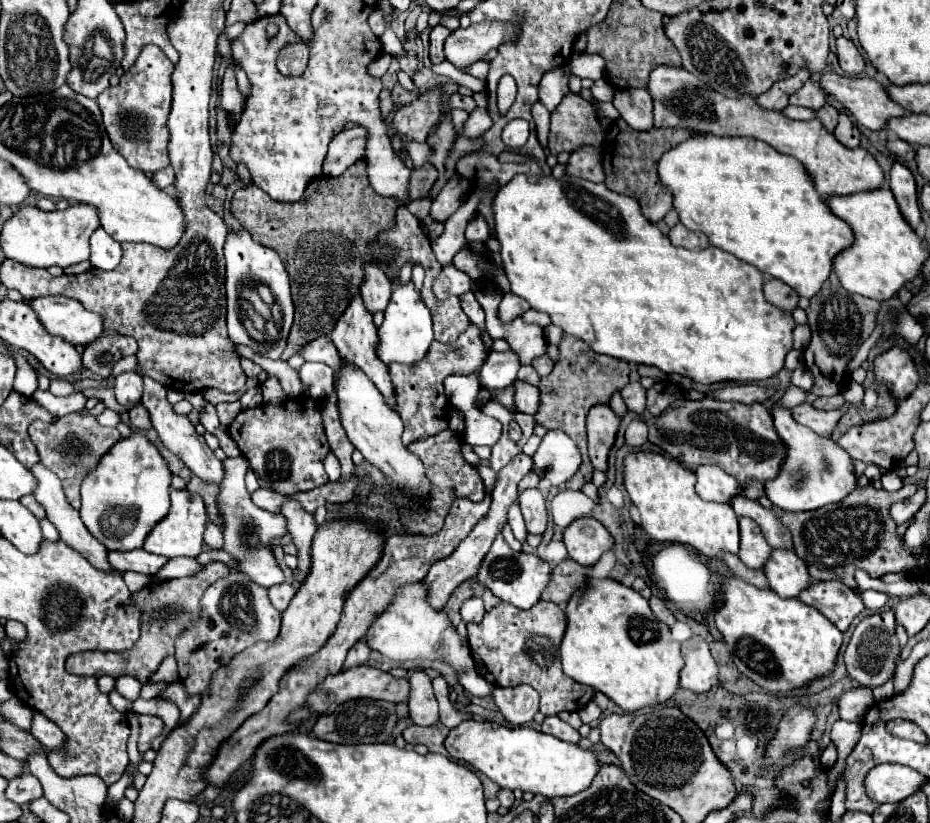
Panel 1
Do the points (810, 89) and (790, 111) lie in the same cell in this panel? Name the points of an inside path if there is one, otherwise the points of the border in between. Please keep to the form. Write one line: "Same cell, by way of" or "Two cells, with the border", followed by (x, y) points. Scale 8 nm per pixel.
Two cells, with the border (789, 105), (803, 106), (817, 111)

